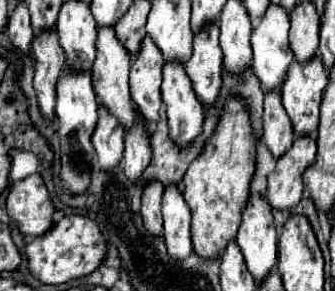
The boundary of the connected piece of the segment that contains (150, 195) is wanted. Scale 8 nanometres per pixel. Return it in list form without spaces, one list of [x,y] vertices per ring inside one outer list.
[[[148,180],[142,188],[142,218],[148,232],[162,236],[162,192],[164,186],[158,180]]]

